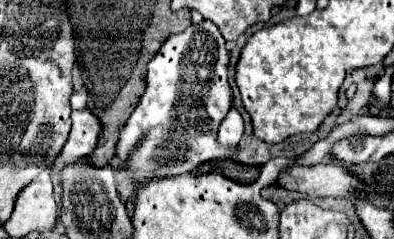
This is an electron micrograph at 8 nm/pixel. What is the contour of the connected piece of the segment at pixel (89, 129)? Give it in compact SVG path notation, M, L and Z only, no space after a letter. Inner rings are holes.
M89 108L83 110L73 110L71 114L73 120L73 128L69 132L67 144L63 146L61 154L55 160L55 174L69 162L87 156L95 150L97 142L99 142L99 134L103 130L103 124L99 122L97 116L93 116L93 112Z

